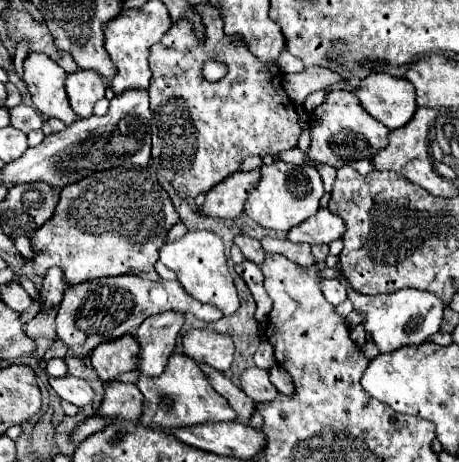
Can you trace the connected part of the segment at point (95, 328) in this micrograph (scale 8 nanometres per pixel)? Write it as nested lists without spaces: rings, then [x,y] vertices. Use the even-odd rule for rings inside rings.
[[[115,276],[89,280],[79,286],[67,286],[65,298],[57,314],[57,334],[75,354],[75,358],[83,360],[89,358],[91,350],[95,350],[95,346],[99,346],[101,342],[109,342],[125,334],[135,334],[135,330],[147,316],[161,314],[167,310],[193,314],[205,322],[217,322],[223,316],[215,306],[201,304],[191,298],[177,280],[149,282],[139,276]]]

